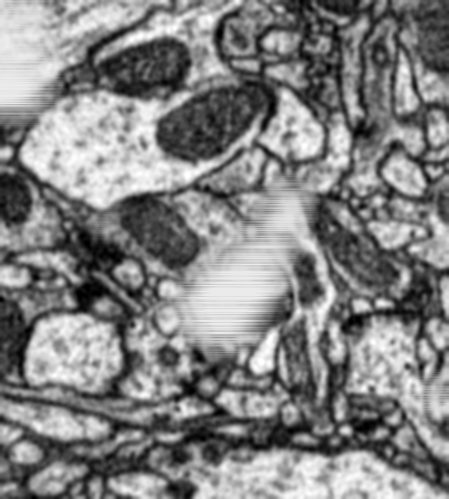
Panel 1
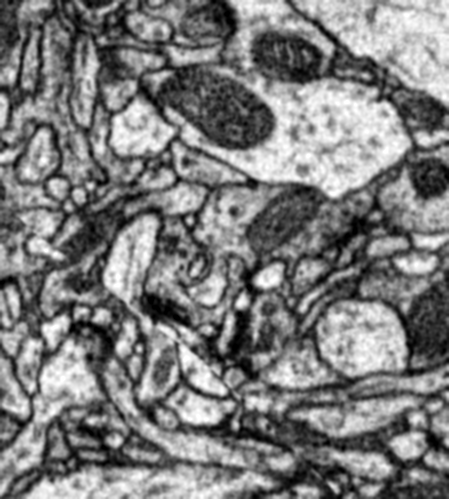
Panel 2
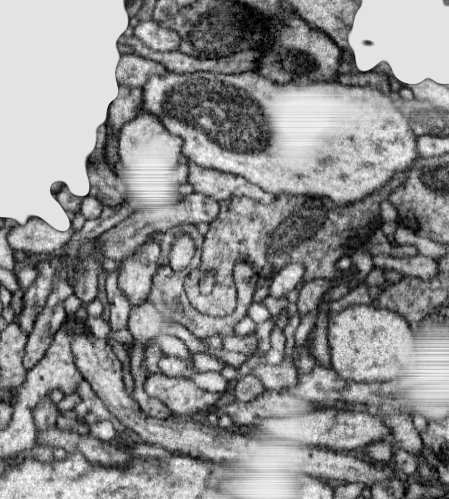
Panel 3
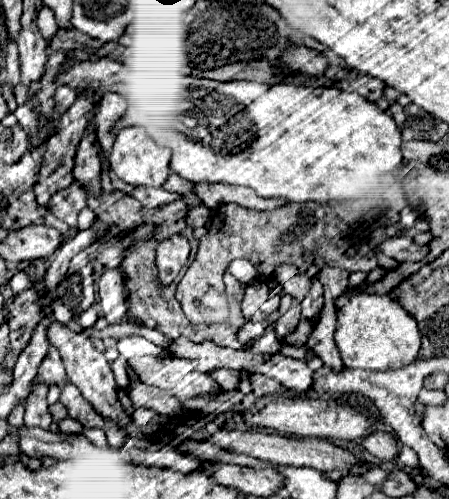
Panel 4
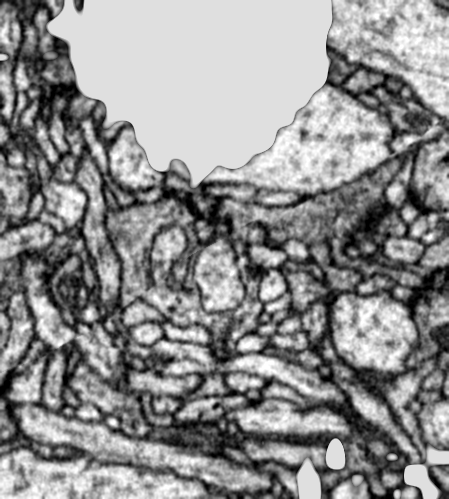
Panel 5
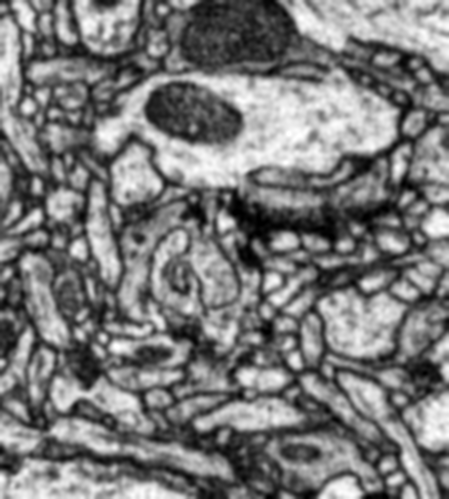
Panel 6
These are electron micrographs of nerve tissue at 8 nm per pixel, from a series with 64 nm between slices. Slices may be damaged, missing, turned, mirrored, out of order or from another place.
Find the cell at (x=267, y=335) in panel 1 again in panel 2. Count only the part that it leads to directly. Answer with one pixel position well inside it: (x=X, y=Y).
(x=196, y=373)

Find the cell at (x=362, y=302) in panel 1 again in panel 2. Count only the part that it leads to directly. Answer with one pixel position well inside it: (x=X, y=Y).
(x=102, y=317)

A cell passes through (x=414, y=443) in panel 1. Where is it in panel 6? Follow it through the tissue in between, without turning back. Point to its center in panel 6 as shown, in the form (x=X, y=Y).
(x=43, y=366)

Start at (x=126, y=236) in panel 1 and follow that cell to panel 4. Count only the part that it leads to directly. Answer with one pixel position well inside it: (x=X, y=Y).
(x=293, y=234)

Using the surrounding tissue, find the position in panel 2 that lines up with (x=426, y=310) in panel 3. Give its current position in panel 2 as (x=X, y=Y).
(x=415, y=300)

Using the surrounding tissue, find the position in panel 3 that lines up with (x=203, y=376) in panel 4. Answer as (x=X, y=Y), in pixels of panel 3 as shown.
(x=196, y=384)

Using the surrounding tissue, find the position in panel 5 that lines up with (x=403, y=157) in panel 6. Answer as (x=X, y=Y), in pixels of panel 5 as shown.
(x=406, y=161)

